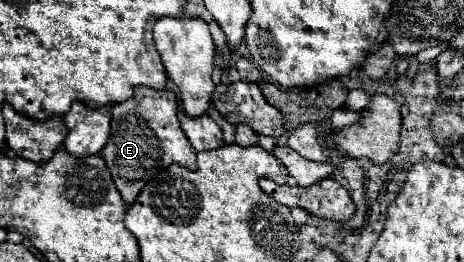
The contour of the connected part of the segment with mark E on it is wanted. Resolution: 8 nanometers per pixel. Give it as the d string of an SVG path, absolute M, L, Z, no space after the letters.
M136 86L132 98L112 106L112 132L102 154L126 204L134 202L142 186L160 168L166 168L174 162L186 168L196 168L196 152L178 124L176 108L178 104L174 92L152 90L146 86Z

